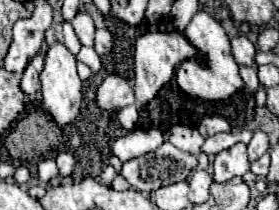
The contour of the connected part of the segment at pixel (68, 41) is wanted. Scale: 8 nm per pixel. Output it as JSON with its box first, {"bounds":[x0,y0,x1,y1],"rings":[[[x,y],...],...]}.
{"bounds":[64,23,82,55],"rings":[[[64,23],[64,45],[66,45],[66,49],[70,49],[72,55],[78,55],[80,47],[82,47],[78,37],[74,35],[74,29],[72,29],[70,23]]]}

